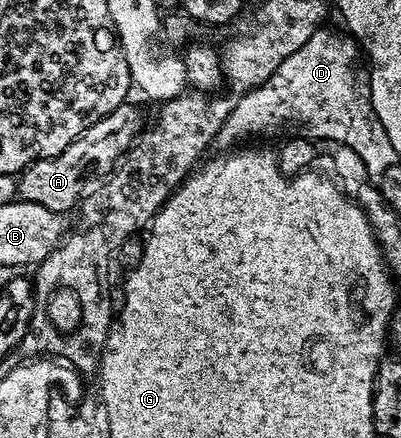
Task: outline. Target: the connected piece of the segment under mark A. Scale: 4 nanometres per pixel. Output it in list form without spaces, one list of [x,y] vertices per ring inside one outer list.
[[[123,103],[96,123],[92,123],[92,127],[85,129],[67,149],[60,151],[60,155],[43,161],[33,161],[17,178],[17,196],[23,201],[40,203],[48,207],[48,211],[69,214],[70,208],[71,212],[91,189],[114,170],[118,158],[125,155],[142,132],[142,113],[130,104]]]

